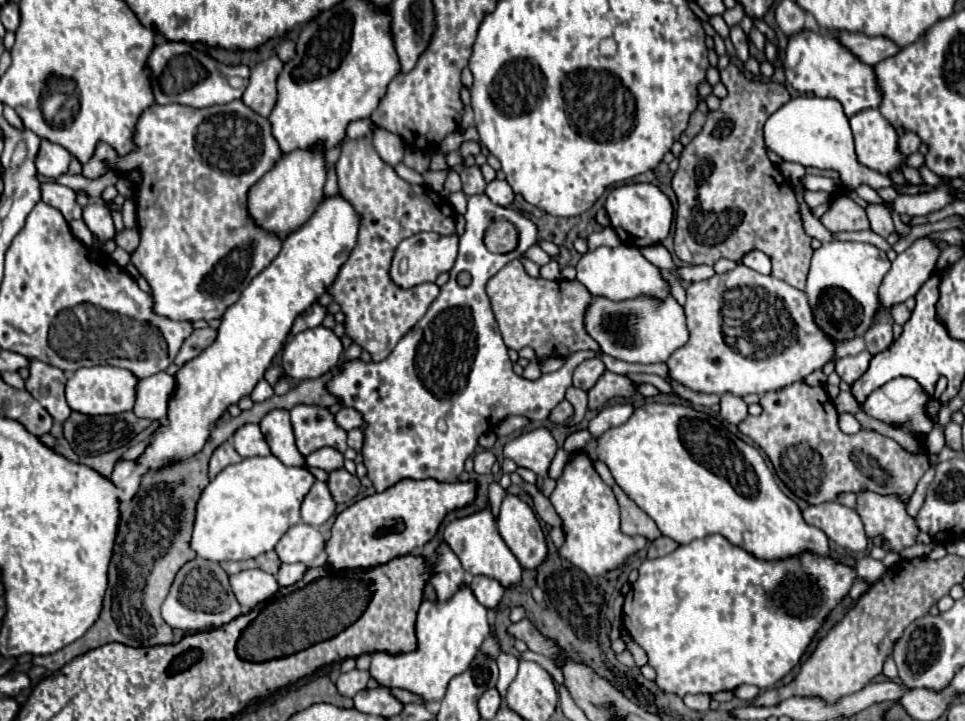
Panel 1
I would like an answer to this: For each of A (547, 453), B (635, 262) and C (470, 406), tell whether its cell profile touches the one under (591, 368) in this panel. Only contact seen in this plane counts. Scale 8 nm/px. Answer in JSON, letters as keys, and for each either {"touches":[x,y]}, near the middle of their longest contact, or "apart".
{"A":"apart","B":"apart","C":{"touches":[580,363]}}

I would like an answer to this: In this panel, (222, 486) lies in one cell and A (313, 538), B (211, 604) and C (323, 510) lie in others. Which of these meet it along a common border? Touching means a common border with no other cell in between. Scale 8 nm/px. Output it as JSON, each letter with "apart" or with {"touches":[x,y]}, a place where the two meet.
{"A":{"touches":[285,534]},"B":{"touches":[208,559]},"C":{"touches":[303,499]}}

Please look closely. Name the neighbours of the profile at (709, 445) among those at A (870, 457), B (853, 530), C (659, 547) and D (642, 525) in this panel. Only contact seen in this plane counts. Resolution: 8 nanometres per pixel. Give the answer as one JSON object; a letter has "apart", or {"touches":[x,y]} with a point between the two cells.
{"A":{"touches":[757,447]},"B":{"touches":[815,527]},"C":{"touches":[672,539]},"D":{"touches":[640,508]}}

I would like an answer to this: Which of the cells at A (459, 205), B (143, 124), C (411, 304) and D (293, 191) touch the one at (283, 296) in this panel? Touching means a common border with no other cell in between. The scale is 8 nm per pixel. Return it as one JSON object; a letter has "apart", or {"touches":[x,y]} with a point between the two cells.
{"A":"apart","B":{"touches":[253,278]},"C":{"touches":[357,236]},"D":{"touches":[306,221]}}

